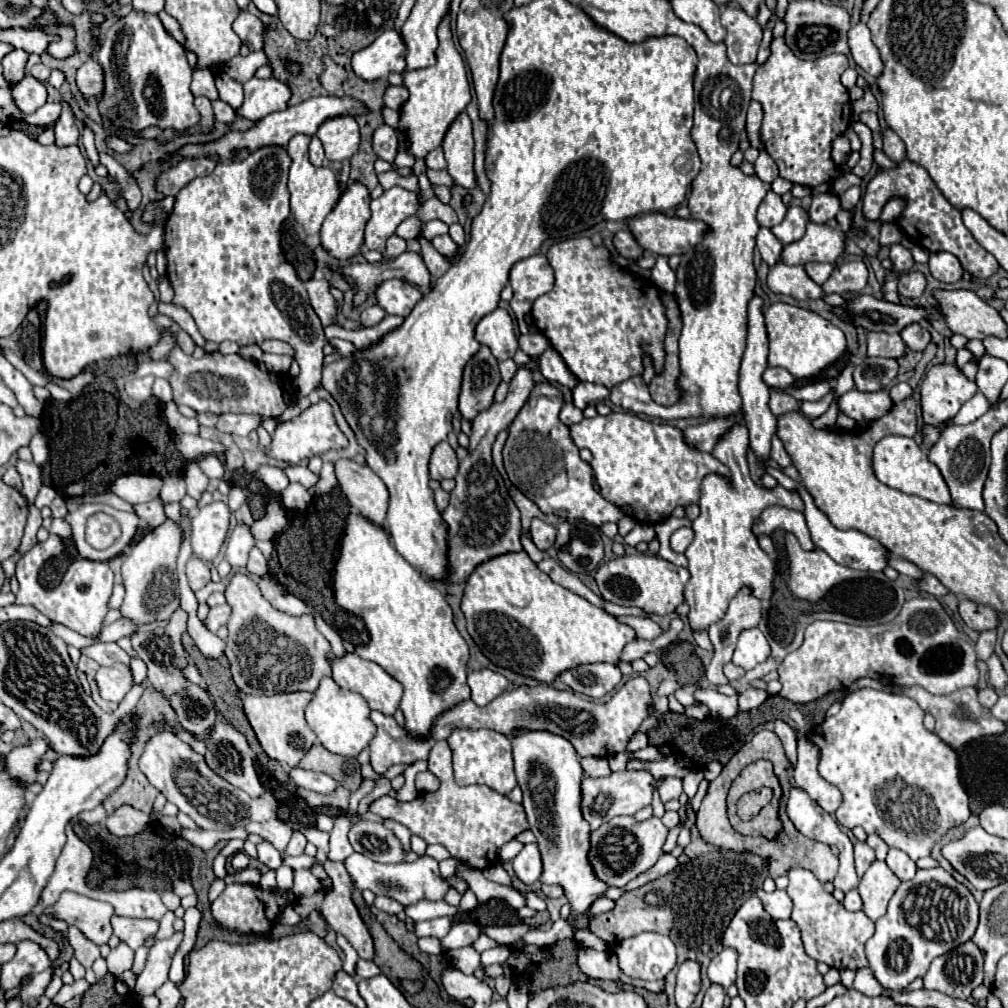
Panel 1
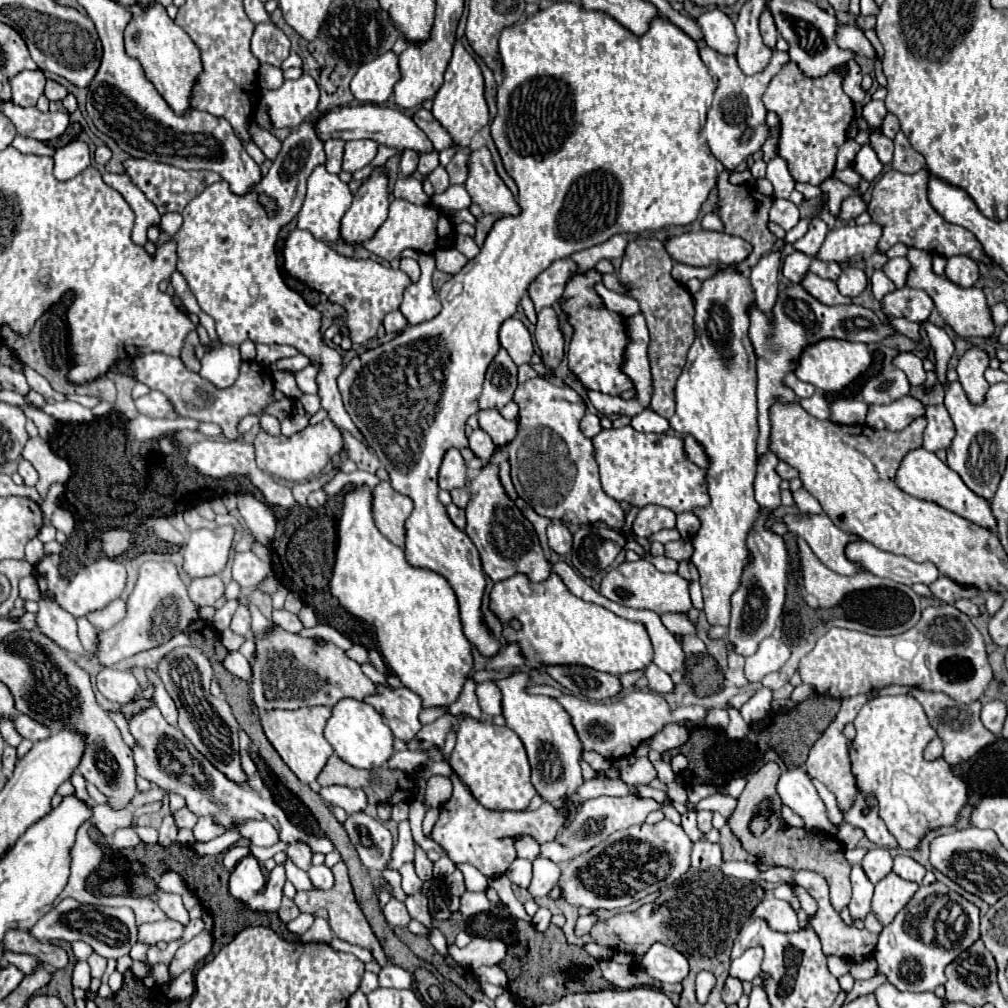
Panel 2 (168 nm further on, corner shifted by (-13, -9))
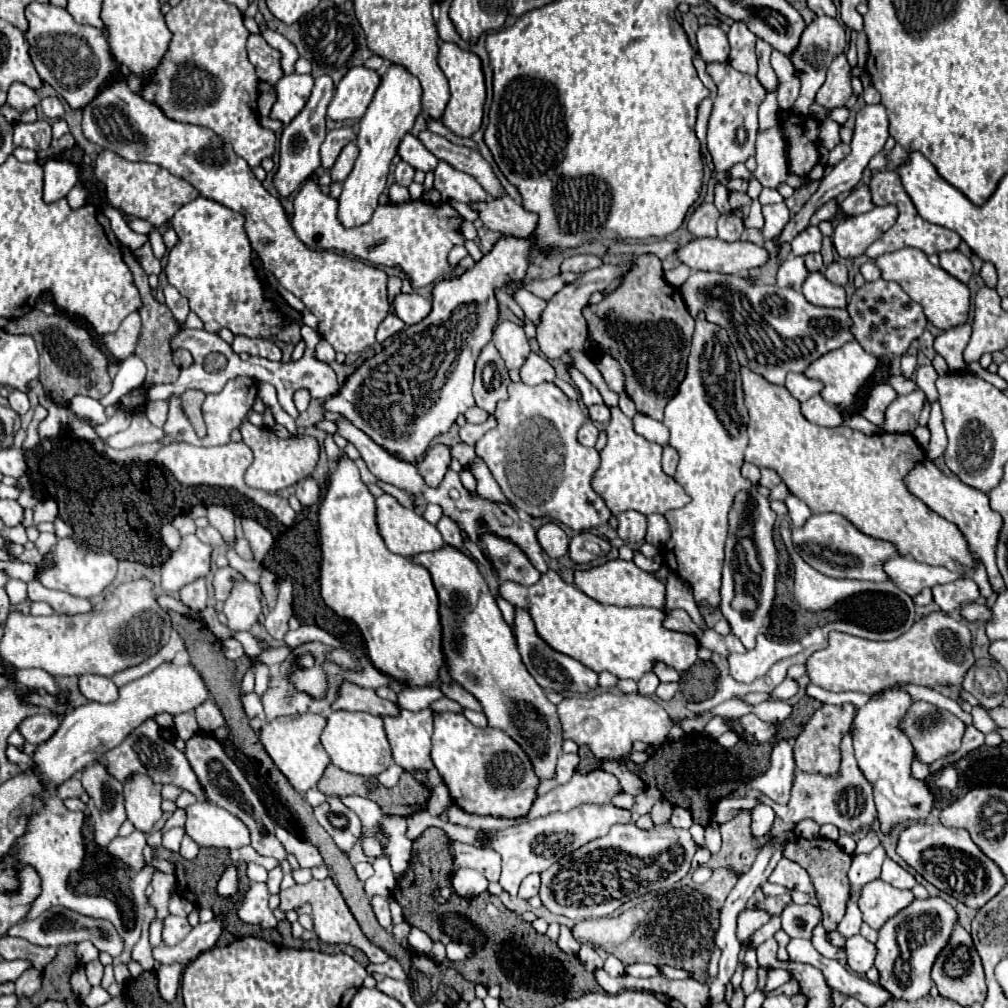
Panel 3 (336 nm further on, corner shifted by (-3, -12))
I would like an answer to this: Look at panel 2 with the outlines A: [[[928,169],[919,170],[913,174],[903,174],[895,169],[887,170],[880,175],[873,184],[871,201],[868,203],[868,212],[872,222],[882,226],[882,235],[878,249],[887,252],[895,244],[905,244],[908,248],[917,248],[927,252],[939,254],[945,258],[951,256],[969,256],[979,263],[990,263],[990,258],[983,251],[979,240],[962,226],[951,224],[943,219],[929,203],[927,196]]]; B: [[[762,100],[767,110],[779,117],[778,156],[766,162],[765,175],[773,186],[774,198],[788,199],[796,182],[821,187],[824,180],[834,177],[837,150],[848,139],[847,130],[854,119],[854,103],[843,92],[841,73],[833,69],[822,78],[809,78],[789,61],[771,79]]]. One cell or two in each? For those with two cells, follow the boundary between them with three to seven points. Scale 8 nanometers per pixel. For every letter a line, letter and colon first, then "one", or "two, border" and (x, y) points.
A: one
B: two, border (778, 155), (786, 161), (788, 172), (795, 183)

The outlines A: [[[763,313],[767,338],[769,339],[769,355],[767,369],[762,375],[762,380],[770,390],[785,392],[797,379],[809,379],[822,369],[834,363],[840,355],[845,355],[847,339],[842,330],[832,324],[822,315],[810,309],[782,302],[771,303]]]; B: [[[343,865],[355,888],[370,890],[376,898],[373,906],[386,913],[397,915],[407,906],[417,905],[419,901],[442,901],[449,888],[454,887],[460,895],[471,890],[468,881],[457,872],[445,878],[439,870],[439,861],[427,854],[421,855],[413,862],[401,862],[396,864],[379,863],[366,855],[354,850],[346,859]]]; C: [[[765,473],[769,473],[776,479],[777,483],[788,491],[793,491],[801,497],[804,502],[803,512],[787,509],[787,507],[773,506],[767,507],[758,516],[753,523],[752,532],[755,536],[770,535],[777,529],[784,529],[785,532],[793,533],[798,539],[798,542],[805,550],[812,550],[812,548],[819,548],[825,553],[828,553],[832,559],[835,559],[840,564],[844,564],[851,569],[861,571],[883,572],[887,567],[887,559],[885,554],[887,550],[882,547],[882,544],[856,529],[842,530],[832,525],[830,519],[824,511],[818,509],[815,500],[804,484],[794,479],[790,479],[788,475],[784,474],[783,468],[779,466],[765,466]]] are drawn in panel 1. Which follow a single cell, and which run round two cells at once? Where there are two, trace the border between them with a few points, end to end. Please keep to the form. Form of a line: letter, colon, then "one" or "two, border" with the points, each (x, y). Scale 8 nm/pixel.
A: two, border (767, 366), (780, 366), (787, 370), (795, 379)
B: two, border (376, 896), (381, 894), (391, 897), (404, 908)
C: two, border (803, 512), (811, 541), (815, 547)

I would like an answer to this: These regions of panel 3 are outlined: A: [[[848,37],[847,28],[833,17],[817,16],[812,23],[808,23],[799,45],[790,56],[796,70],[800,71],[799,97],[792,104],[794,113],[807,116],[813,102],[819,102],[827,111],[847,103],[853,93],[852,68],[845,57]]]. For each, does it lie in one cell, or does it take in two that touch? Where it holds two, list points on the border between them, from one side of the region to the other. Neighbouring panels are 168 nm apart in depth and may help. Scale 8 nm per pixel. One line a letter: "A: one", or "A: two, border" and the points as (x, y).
A: two, border (844, 54), (839, 54), (828, 65), (824, 80), (815, 93), (815, 101)

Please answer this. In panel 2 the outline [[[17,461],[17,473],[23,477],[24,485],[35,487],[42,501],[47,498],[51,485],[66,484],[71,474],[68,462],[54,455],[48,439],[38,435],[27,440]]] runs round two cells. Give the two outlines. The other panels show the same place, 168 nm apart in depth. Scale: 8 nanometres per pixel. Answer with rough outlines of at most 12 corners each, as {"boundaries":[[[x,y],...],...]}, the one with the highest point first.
{"boundaries":[[[48,439],[27,440],[21,457],[33,464],[42,501],[51,485],[66,484],[68,462],[54,455]],[[20,457],[17,473],[24,485],[35,487],[39,476],[33,464]]]}

